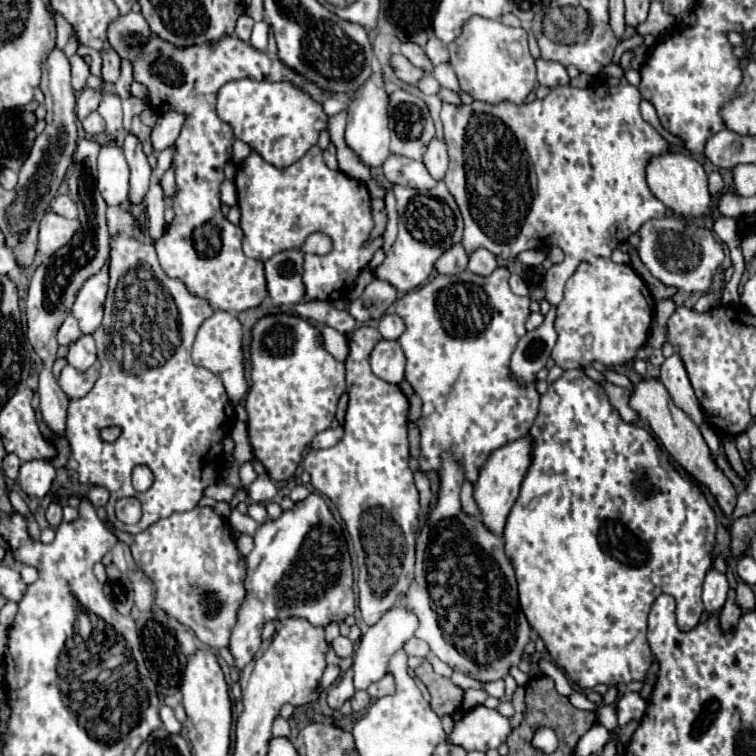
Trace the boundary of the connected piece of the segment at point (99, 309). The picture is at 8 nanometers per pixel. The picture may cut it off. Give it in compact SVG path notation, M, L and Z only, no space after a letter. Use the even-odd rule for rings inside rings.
M108 264L90 280L84 282L72 306L72 316L80 322L82 334L94 334L102 322L104 300L108 288Z

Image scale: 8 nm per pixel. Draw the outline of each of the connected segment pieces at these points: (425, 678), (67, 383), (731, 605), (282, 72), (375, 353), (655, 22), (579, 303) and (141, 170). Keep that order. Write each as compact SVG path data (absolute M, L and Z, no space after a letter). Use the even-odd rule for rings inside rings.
M424 662L422 666L416 668L416 676L428 686L430 690L430 706L438 716L444 714L454 714L460 706L462 706L462 696L464 690L454 686L450 678L444 678L440 674L436 674L430 666L430 662Z
M66 364L62 368L62 374L58 378L58 384L66 392L68 398L80 398L80 396L84 396L84 394L88 394L92 390L92 386L98 380L98 376L100 376L98 364L94 364L92 368L84 370L84 372L80 372L74 366Z
M732 588L728 592L727 600L720 612L720 624L724 630L730 630L734 624L736 624L736 618L742 615L742 611L738 610L738 606L735 603L735 589Z
M152 36L142 46L142 52L136 56L132 66L134 80L146 86L146 98L152 110L176 110L186 116L178 142L174 142L172 160L176 192L170 196L170 202L176 216L168 224L164 236L154 244L162 270L166 276L180 280L190 294L204 298L214 310L242 312L260 306L268 296L264 288L264 264L244 256L240 228L228 222L221 211L220 184L224 182L226 160L232 156L234 134L230 124L216 116L216 92L230 80L250 76L252 80L292 82L320 104L336 94L308 82L302 74L288 68L278 58L270 58L266 52L256 50L250 42L236 36L222 36L218 42L196 46L174 46L158 36ZM204 222L212 222L222 230L222 252L212 260L200 260L192 248L192 228L198 228Z
M380 340L370 354L372 372L390 384L400 384L404 380L404 364L406 358L398 342Z
M652 2L646 21L636 27L636 32L645 35L651 34L658 38L659 36L664 36L670 30L672 24L674 24L674 18L668 16L662 10L662 4L660 2Z
M598 258L594 264L582 262L576 272L568 278L564 300L556 308L556 332L558 342L552 350L554 362L568 368L588 368L592 362L600 362L606 366L624 366L636 358L636 352L646 344L650 322L652 322L654 300L642 282L642 278L632 270L630 264L614 264L610 258Z
M128 134L124 140L124 154L126 162L130 166L130 194L128 202L130 204L142 204L144 194L148 192L148 182L150 182L150 164L146 160L146 154L140 148L140 142L136 136Z

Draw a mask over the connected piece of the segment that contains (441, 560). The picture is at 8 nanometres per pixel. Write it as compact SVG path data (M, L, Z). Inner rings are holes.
M444 454L444 464L438 474L438 504L430 512L428 524L420 530L416 540L416 568L414 580L406 594L406 606L412 608L420 620L416 636L422 638L430 650L452 670L462 672L478 682L500 680L508 674L510 666L520 662L524 646L530 640L530 624L518 602L514 568L504 554L504 540L488 532L480 520L462 512L460 486L464 482L464 472L460 472L460 464L452 464L452 456Z

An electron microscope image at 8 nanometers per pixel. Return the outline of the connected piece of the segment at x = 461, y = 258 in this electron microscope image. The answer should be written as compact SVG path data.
M454 244L452 248L448 248L438 260L436 260L436 270L440 274L456 274L456 272L464 272L468 266L468 254L464 250L462 244Z

